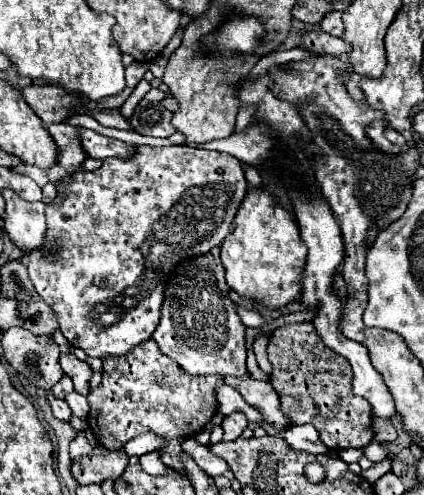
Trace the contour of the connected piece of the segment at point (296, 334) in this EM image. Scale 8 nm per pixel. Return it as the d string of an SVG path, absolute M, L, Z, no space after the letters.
M294 323L278 327L270 333L268 359L272 363L270 383L280 395L282 411L294 425L312 423L320 439L330 449L364 449L372 439L372 407L366 399L352 393L350 363L326 349L312 323Z

